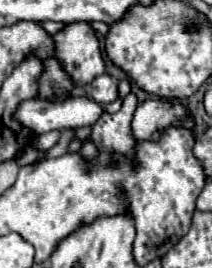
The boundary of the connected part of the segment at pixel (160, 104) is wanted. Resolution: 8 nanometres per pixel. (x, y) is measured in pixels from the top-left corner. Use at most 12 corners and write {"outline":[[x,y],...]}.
{"outline":[[150,98],[132,118],[134,138],[192,126],[182,102]]}

